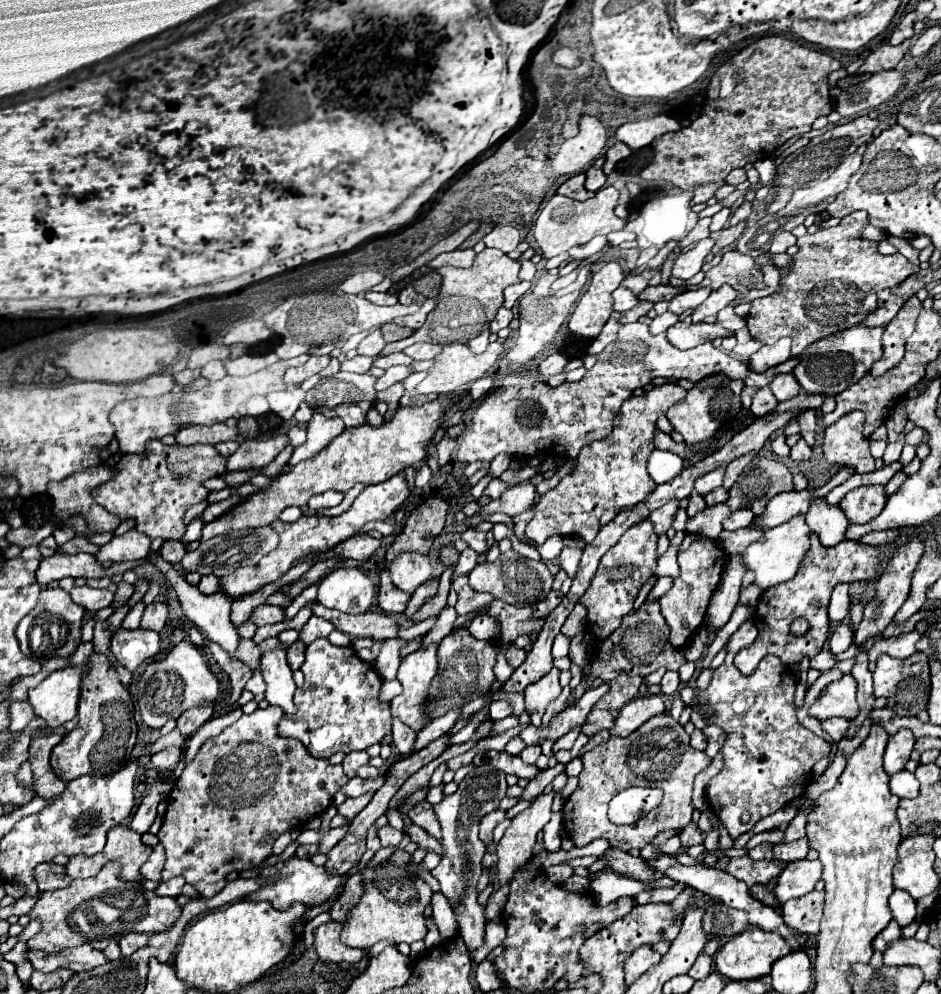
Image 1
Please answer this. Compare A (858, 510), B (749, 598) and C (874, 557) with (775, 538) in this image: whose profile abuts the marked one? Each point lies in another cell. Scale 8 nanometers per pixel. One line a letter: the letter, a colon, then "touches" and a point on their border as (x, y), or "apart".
A: apart
B: touches (758, 586)
C: touches (797, 569)

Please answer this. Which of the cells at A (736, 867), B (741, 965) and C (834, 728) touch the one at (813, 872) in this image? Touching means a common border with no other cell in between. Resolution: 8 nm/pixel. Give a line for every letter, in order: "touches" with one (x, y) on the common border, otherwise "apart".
A: touches (783, 870)
B: apart
C: apart

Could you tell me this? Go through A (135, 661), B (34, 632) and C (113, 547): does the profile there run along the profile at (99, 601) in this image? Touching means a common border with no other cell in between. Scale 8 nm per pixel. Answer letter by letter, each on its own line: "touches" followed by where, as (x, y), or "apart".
A: apart
B: touches (76, 602)
C: apart

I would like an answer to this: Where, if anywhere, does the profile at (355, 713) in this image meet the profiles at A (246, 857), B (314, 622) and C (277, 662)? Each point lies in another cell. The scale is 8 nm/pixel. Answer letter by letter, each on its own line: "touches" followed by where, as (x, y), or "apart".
A: touches (298, 740)
B: touches (316, 640)
C: touches (295, 705)

